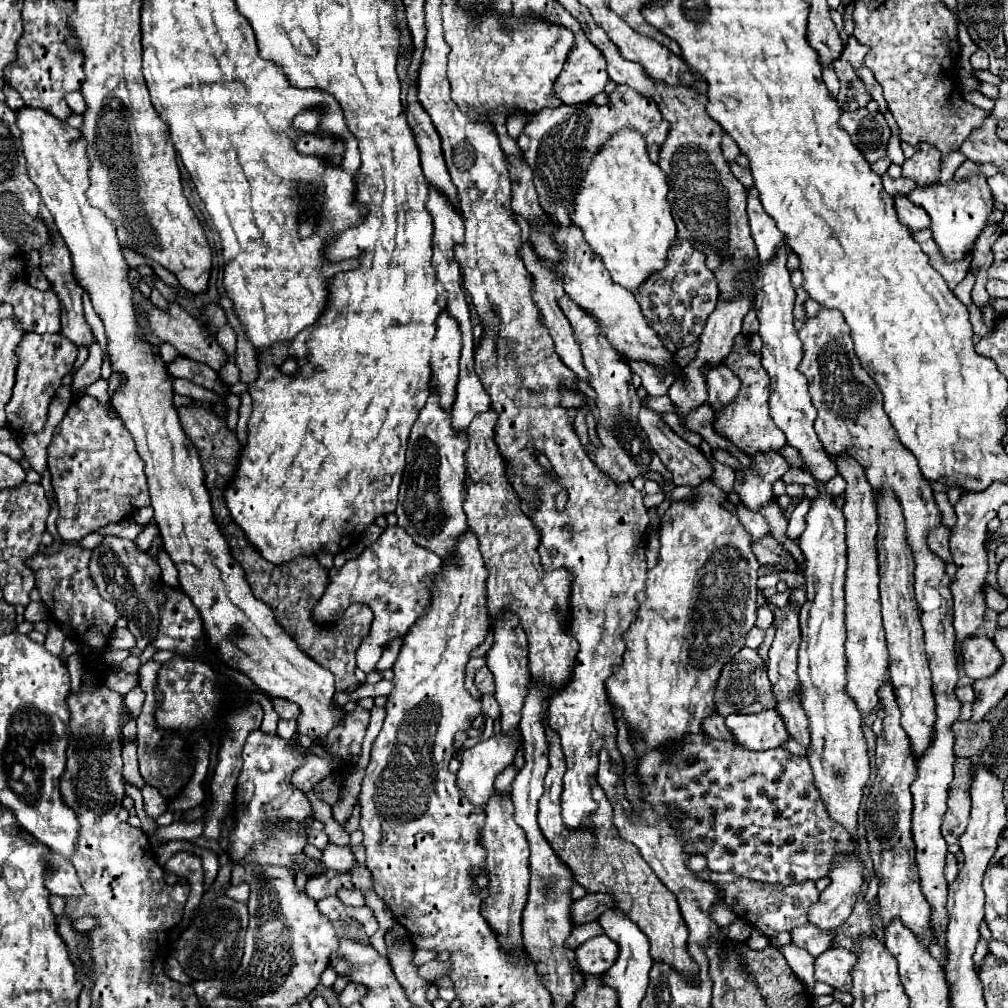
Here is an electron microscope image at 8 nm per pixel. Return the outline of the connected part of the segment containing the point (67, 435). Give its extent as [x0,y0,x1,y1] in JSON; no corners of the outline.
[49,374,149,541]

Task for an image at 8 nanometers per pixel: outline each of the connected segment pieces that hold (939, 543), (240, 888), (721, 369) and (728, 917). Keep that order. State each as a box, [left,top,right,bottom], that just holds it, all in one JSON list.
[[927,525,951,563],[227,883,249,901],[705,365,741,413],[711,903,735,929]]

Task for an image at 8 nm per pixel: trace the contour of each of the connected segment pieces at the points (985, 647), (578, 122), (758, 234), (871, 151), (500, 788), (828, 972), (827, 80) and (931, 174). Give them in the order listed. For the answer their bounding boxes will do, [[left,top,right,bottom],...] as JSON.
[[959,635,1003,679],[517,85,669,225],[747,187,783,261],[839,109,891,163],[495,765,515,796],[815,947,853,991],[822,68,840,99],[903,141,941,187]]

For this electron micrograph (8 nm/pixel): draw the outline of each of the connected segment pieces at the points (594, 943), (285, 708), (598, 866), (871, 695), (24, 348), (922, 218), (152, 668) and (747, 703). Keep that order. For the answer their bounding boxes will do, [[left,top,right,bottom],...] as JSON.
[[575,935,619,975],[271,699,299,721],[539,727,699,977],[833,453,889,715],[5,333,77,435],[895,195,929,231],[141,659,161,685],[715,647,773,717]]

